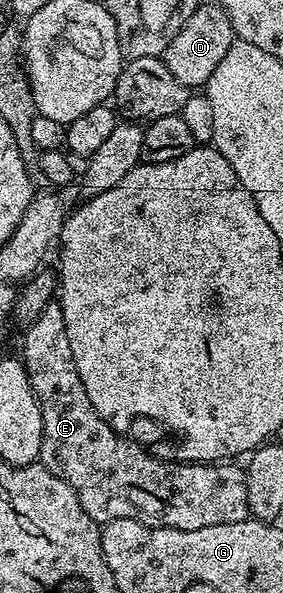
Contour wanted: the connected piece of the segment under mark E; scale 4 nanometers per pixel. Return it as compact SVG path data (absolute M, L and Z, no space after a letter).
M54 299L49 301L47 307L43 307L43 315L39 315L39 319L35 319L35 323L27 326L24 333L25 338L21 341L19 359L25 365L25 370L31 383L31 391L35 395L43 415L43 443L41 444L40 464L44 465L47 471L51 471L59 479L63 479L63 483L67 483L71 487L71 491L75 491L75 495L79 495L79 503L83 503L83 511L87 511L87 515L91 515L93 521L104 523L114 521L115 519L135 519L135 523L143 523L152 529L199 531L199 527L219 527L219 523L239 523L250 516L249 504L247 503L247 479L245 478L245 470L240 464L237 466L237 463L178 463L173 459L163 461L159 457L152 457L147 450L140 449L135 442L128 441L125 435L110 427L93 410L91 399L87 399L87 391L83 387L83 379L79 379L79 371L75 367L75 359L71 355L71 339L67 339L67 327L63 323L63 311L61 310L60 300Z

